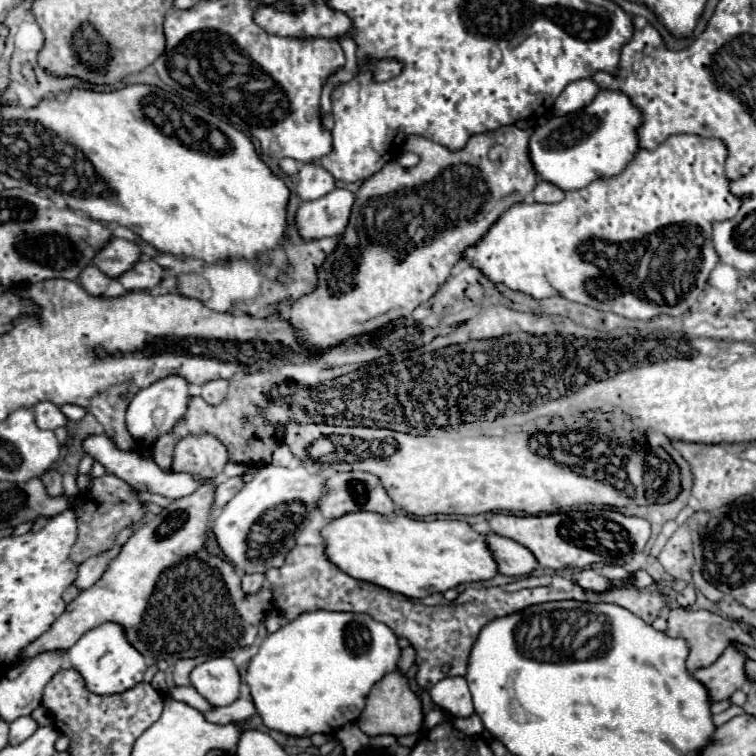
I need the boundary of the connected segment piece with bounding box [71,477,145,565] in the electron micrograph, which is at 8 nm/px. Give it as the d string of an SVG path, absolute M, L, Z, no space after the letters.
M99 477L93 479L93 487L85 491L81 497L81 507L75 509L75 513L79 523L79 537L71 549L71 561L79 565L101 551L111 549L115 535L121 529L139 523L145 515L145 503L131 485L125 485L125 481L117 481L117 477Z

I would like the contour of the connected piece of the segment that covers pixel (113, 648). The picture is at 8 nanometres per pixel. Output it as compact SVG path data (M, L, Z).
M103 623L103 625L95 627L95 629L87 631L67 651L67 655L69 655L69 661L71 661L73 669L83 675L85 687L91 693L97 693L97 695L123 693L129 687L141 683L143 681L143 673L147 671L143 655L127 643L125 633L123 633L121 625L117 625L117 623Z

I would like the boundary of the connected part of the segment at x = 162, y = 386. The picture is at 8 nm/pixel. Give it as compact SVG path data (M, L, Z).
M169 375L165 379L155 381L153 385L141 389L127 407L127 429L129 429L131 437L135 439L135 443L147 447L159 435L169 433L179 423L179 419L183 419L187 399L189 399L187 381L183 377L179 377L179 375Z

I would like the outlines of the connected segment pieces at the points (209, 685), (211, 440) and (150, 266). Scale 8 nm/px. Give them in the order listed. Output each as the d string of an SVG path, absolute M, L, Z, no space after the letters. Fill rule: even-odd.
M215 657L191 671L191 685L211 705L231 705L239 697L241 677L229 657Z
M211 433L187 435L175 445L173 471L189 471L201 479L215 479L229 461L225 445Z
M149 259L149 261L139 261L131 271L123 273L123 275L119 277L119 281L121 281L121 285L123 285L125 289L129 289L129 291L131 291L131 289L147 291L147 289L157 287L157 285L161 283L163 275L165 275L163 267L161 267L157 261Z

